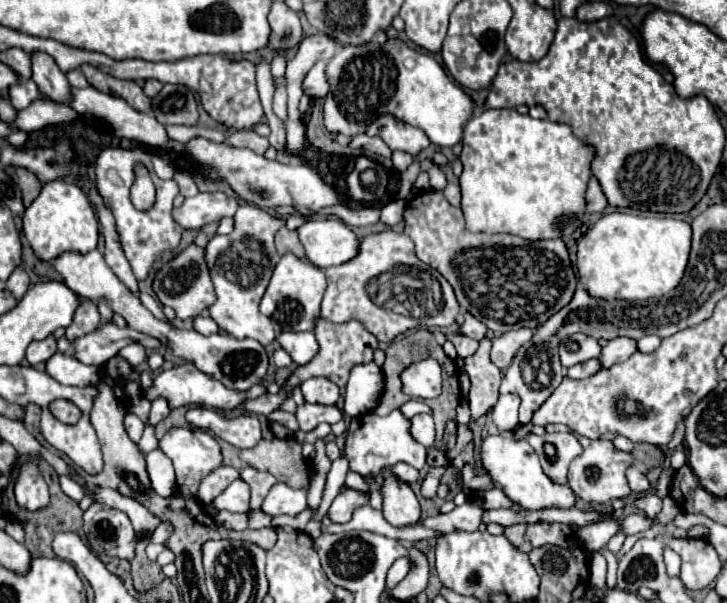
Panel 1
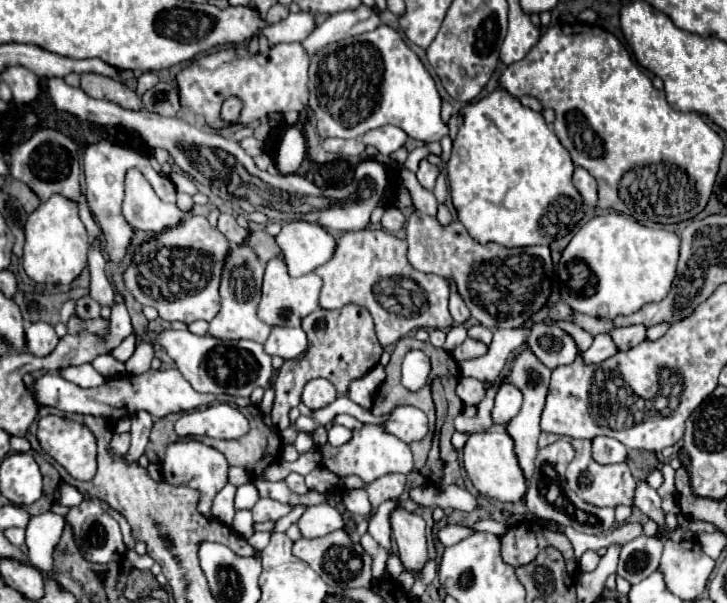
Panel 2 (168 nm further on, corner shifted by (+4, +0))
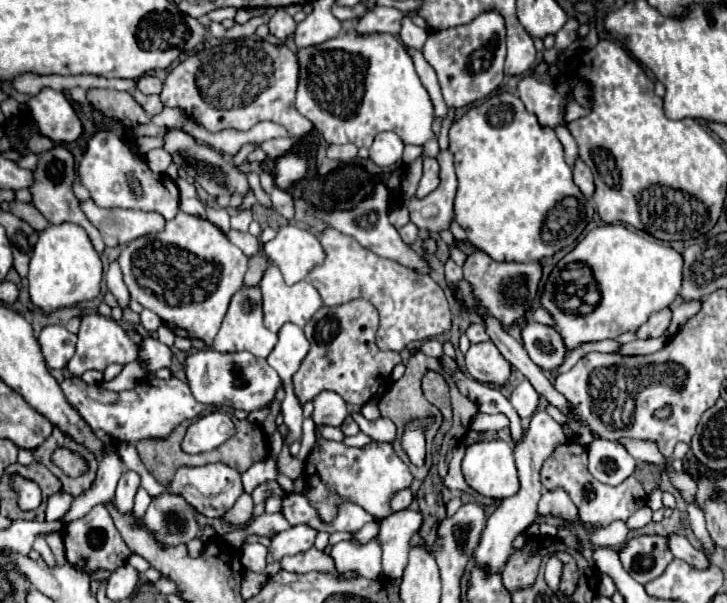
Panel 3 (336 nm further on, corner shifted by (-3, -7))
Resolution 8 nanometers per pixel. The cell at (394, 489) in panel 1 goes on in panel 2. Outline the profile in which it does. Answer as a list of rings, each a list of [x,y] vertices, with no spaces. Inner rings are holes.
[[[397,509],[391,513],[391,527],[399,547],[403,571],[413,571],[415,577],[421,577],[421,571],[427,563],[425,521],[419,515]]]

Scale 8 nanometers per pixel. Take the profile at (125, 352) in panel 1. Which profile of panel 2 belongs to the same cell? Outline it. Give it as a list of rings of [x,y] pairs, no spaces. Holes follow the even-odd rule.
[[[129,335],[129,337],[125,337],[125,339],[111,351],[111,355],[113,355],[117,361],[125,363],[125,361],[133,355],[133,351],[135,351],[135,335]]]

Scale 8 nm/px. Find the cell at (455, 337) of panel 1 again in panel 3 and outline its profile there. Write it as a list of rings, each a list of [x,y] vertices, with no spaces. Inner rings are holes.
[[[492,342],[472,344],[464,356],[466,372],[484,384],[502,386],[510,376],[510,362]]]

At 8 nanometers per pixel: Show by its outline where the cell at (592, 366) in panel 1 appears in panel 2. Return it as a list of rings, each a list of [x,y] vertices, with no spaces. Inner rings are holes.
[[[597,335],[593,345],[583,353],[583,359],[585,359],[585,363],[601,363],[601,361],[609,359],[611,355],[615,355],[617,351],[619,349],[613,343],[611,335]]]

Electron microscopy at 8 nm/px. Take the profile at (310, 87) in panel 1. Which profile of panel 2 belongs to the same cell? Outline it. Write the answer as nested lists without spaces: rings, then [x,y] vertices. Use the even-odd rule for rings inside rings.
[[[301,43],[271,45],[267,53],[251,55],[245,47],[229,47],[205,57],[193,59],[185,69],[175,75],[179,87],[179,99],[183,109],[191,109],[205,117],[211,129],[229,129],[235,125],[253,125],[267,113],[303,111],[307,107],[307,73],[309,55]],[[237,97],[243,103],[237,123],[225,123],[221,119],[221,105],[225,99]]]

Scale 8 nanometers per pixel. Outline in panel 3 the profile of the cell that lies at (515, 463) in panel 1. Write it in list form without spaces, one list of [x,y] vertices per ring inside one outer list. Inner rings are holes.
[[[492,440],[492,442],[478,442],[466,448],[466,456],[462,462],[462,472],[466,482],[478,490],[484,496],[504,500],[514,496],[520,490],[518,484],[518,474],[516,474],[516,464],[514,464],[514,454],[512,448],[504,440]]]

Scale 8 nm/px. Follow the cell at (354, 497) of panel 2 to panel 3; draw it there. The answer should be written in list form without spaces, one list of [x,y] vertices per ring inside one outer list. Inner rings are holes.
[[[372,520],[372,522],[368,522],[360,532],[356,532],[354,536],[356,536],[360,542],[368,542],[368,540],[372,540],[376,534],[378,534],[378,526],[376,526],[376,522]]]

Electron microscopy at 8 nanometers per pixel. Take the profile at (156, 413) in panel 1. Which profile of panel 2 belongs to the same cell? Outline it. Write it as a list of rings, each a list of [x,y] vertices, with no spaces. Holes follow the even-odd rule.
[[[141,411],[131,417],[131,447],[125,453],[125,463],[135,463],[143,455],[151,427],[153,427],[153,419],[149,413]]]

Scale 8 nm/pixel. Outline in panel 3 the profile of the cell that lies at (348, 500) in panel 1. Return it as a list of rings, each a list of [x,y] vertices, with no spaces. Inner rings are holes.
[[[296,524],[290,530],[284,530],[272,538],[270,550],[274,560],[282,560],[284,556],[294,556],[298,552],[306,552],[314,546],[318,530],[308,524]]]

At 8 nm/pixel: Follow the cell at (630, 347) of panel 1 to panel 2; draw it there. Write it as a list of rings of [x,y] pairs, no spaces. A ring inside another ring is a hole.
[[[633,325],[633,327],[617,327],[617,329],[611,333],[611,337],[613,337],[613,341],[617,343],[617,347],[619,347],[621,351],[627,351],[627,349],[639,345],[641,341],[645,341],[645,339],[647,339],[645,333],[647,333],[645,327]]]

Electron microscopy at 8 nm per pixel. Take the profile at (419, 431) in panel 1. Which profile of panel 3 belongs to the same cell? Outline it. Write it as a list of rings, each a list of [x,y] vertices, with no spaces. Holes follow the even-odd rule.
[[[356,414],[356,422],[360,430],[370,436],[374,442],[394,442],[396,440],[396,424],[390,418],[378,418],[368,422],[362,414]]]

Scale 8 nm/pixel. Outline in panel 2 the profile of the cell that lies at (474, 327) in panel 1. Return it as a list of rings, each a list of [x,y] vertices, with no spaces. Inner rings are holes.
[[[449,279],[449,289],[451,289],[451,293],[449,293],[449,311],[451,311],[453,319],[455,319],[455,323],[465,323],[469,319],[469,309],[465,305],[465,301],[461,299],[453,279]]]

